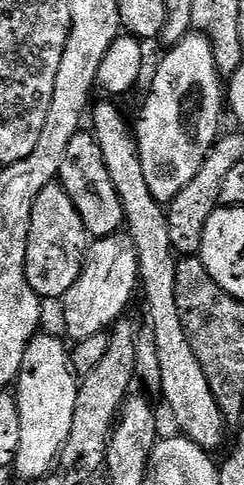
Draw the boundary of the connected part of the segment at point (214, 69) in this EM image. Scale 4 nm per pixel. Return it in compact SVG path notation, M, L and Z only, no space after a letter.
M205 35L186 36L170 53L157 61L158 69L154 72L154 81L150 84L150 93L138 112L138 125L132 131L137 139L140 165L144 170L145 181L152 192L152 198L162 206L188 186L188 182L196 174L202 160L210 151L210 145L219 135L218 119L224 116L224 84L218 81L218 64L214 61L215 45Z

